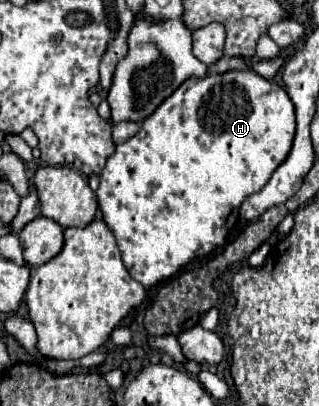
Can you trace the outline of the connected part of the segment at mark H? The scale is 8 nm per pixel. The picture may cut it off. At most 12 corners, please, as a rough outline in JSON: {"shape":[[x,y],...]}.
{"shape":[[186,80],[98,208],[144,288],[226,244],[292,148],[286,90]]}

